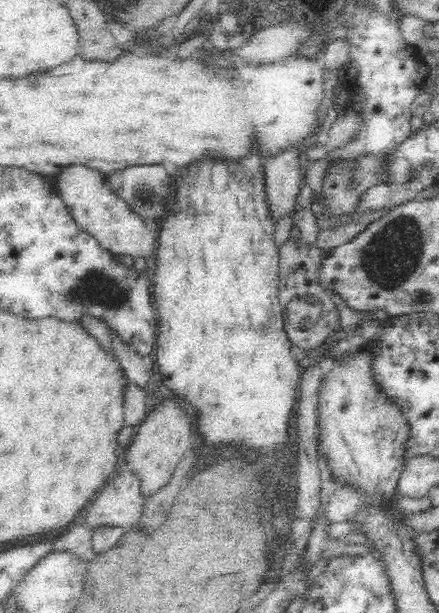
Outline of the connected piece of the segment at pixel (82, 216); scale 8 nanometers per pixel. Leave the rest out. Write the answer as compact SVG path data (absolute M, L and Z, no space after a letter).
M72 162L60 166L52 175L53 188L65 203L69 214L78 226L92 234L98 243L110 252L128 254L132 257L150 255L155 247L156 232L148 230L144 217L134 211L126 200L113 192L107 181L107 174L94 166Z

